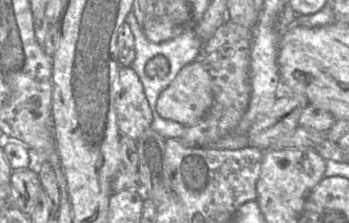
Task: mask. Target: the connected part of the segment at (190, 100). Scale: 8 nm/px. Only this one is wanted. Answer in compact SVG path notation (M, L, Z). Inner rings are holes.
M199 61L184 66L173 82L164 90L156 103L156 112L164 119L173 120L188 127L197 124L213 104L209 75Z

